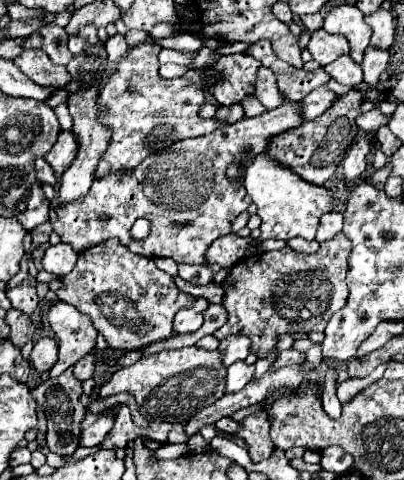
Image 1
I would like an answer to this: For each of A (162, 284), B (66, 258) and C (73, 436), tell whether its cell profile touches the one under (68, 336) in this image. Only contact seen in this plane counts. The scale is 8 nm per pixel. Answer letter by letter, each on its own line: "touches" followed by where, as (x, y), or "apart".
A: touches (80, 313)
B: apart
C: touches (61, 373)

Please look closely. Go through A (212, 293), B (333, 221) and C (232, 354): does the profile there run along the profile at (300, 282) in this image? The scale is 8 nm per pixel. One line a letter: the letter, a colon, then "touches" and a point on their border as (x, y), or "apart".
A: touches (223, 294)
B: touches (331, 237)
C: touches (242, 335)

